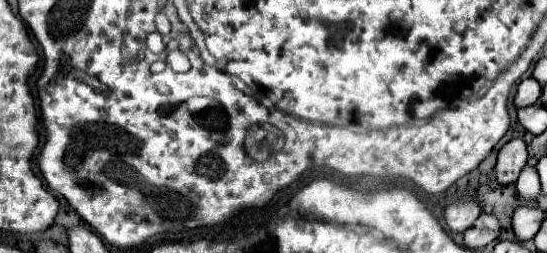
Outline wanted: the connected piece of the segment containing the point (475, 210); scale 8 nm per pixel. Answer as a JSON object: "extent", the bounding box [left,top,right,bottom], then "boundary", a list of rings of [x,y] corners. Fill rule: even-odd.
{"extent":[445,200,481,232],"boundary":[[[459,200],[445,208],[445,222],[453,232],[465,232],[479,218],[481,206],[475,200]]]}

